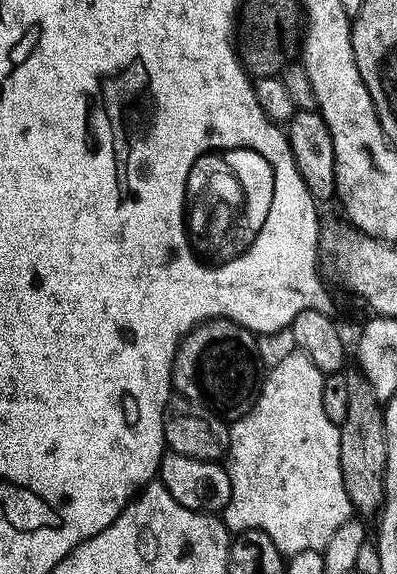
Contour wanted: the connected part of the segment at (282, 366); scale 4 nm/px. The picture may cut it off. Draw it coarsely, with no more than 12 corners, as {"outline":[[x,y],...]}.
{"outline":[[291,352],[230,426],[229,531],[323,551],[350,521],[325,374]]}

